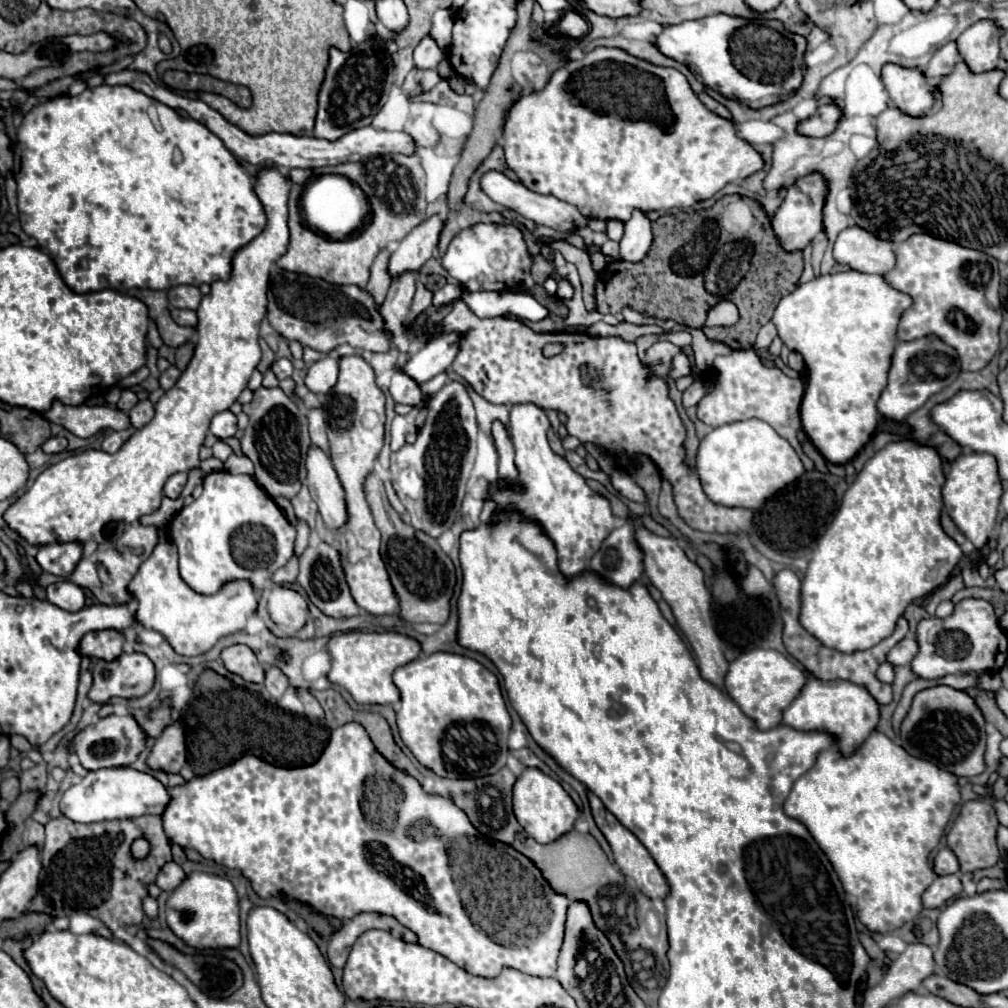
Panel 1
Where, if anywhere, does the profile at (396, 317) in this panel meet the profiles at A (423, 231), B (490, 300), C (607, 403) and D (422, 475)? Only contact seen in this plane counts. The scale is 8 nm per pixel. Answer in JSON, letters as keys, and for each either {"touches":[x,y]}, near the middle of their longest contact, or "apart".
{"A":{"touches":[404,272]},"B":"apart","C":{"touches":[405,332]},"D":"apart"}

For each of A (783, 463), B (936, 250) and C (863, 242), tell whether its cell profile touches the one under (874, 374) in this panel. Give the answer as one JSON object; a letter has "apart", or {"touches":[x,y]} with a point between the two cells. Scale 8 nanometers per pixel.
{"A":"apart","B":{"touches":[904,311]},"C":{"touches":[862,272]}}

